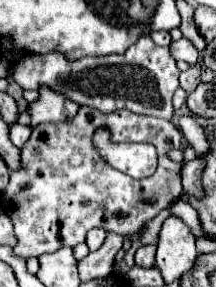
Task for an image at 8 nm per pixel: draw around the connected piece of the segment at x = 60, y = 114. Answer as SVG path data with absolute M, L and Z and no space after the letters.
M40 88L40 98L34 104L30 104L28 112L32 116L32 126L36 126L40 122L68 120L70 116L74 116L74 112L78 112L78 108L78 104L66 100L64 96L58 96L48 88Z

